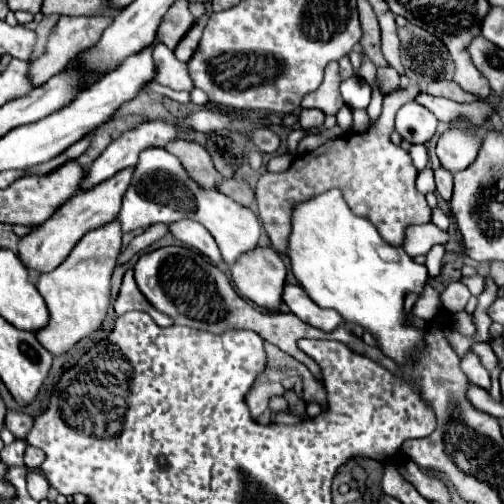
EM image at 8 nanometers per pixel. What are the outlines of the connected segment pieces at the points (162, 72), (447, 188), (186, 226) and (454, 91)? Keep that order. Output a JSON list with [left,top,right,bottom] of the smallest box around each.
[[153,42,195,92],[435,168,453,202],[169,220,223,264],[425,80,473,102]]

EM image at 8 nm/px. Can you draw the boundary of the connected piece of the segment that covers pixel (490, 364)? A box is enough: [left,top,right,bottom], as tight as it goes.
[473,344,497,370]

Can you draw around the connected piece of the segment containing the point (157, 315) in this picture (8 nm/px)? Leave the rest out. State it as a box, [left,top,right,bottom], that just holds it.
[115,270,173,326]

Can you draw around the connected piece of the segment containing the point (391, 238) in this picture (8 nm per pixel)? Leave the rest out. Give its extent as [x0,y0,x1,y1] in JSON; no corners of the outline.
[255,84,431,254]

